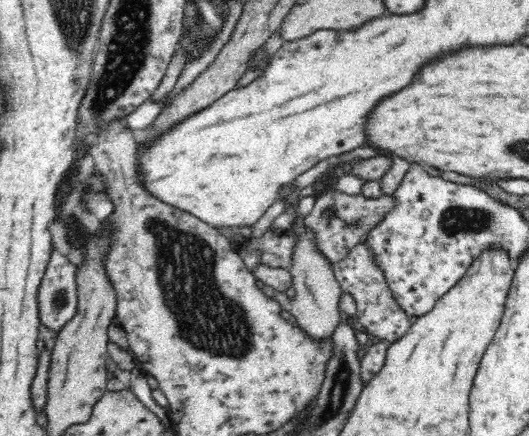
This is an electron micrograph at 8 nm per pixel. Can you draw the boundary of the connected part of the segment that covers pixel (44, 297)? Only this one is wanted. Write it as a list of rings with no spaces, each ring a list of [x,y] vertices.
[[[56,247],[52,250],[39,287],[39,320],[48,330],[58,334],[77,314],[78,266]]]

